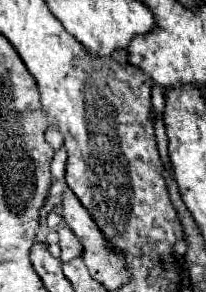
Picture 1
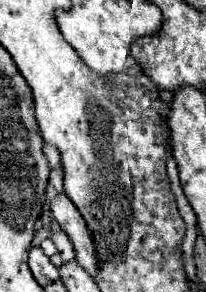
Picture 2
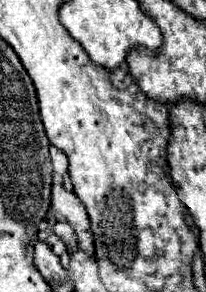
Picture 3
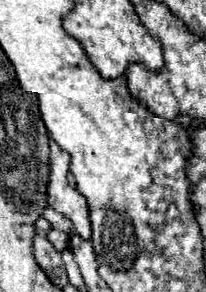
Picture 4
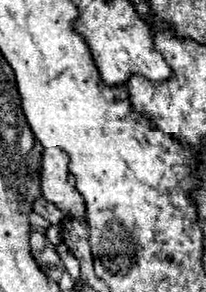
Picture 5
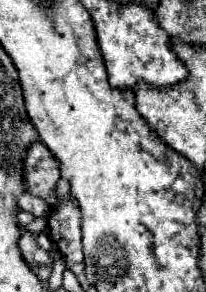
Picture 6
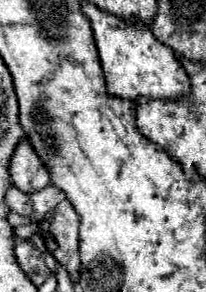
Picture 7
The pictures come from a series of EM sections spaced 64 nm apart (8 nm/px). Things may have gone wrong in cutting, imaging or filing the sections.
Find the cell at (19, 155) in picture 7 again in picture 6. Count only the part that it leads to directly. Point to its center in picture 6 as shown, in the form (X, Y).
(42, 169)

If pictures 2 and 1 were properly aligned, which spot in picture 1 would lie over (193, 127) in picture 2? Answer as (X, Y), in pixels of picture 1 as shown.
(192, 135)

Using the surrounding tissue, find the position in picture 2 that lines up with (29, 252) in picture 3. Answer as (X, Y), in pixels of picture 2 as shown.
(22, 254)

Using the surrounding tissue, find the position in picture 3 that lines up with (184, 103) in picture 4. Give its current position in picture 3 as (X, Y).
(186, 99)

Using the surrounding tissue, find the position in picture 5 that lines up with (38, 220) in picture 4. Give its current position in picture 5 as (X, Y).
(36, 216)

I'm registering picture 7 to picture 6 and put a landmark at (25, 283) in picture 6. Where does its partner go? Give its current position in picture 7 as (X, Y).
(22, 289)

